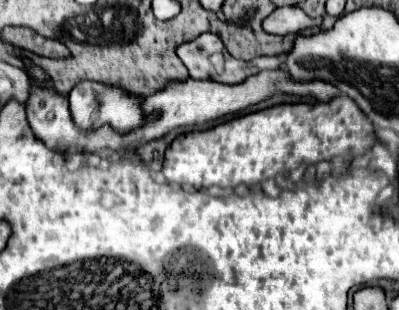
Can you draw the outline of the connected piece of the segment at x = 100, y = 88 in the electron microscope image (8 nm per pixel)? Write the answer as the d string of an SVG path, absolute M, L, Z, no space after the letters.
M84 80L84 82L76 84L76 88L72 88L72 92L70 92L70 112L72 112L72 120L74 120L76 128L80 128L84 132L96 130L102 124L108 124L112 130L126 134L126 132L132 132L132 128L140 128L158 118L158 110L144 112L142 100L144 100L144 96L132 94L118 84L102 84L102 82Z

